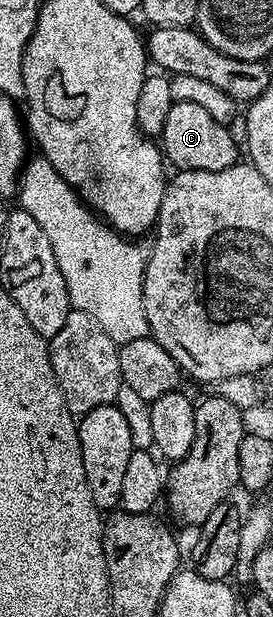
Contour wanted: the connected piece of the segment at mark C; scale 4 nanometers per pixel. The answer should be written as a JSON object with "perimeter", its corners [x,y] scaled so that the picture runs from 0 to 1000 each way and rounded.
{"perimeter":[[[645,162],[626,167],[586,222],[586,238],[604,258],[641,274],[674,279],[689,276],[821,276],[835,269],[875,264],[879,259],[879,253],[872,253],[879,235],[850,227],[832,203],[791,198],[791,191],[777,191],[777,185],[755,183],[744,175],[718,172],[707,165]]]}

